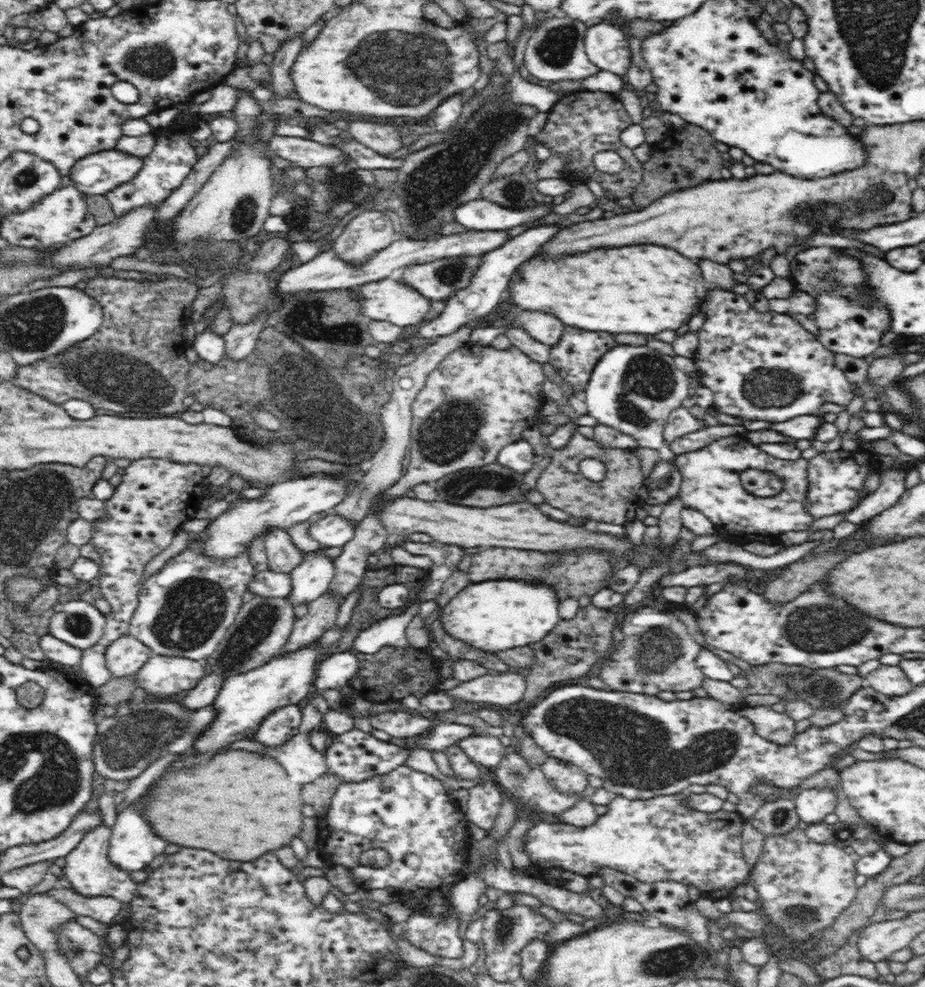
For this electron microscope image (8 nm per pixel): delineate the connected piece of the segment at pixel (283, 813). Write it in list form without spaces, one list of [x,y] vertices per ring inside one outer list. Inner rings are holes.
[[[228,749],[228,752],[214,756],[208,764],[200,763],[200,766],[184,768],[166,775],[137,804],[141,805],[141,812],[147,817],[156,834],[160,834],[166,842],[210,850],[220,858],[224,856],[224,859],[250,862],[264,852],[288,846],[292,838],[300,834],[304,820],[304,802],[300,798],[300,790],[302,786],[290,782],[284,768],[272,758],[260,756],[256,752]]]

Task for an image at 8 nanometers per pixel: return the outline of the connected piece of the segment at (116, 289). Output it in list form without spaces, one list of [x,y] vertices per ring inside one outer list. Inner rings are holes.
[[[170,276],[164,279],[164,282],[158,283],[140,283],[136,280],[122,280],[122,278],[94,278],[94,280],[87,281],[86,289],[83,292],[98,302],[104,314],[103,323],[100,325],[98,332],[89,339],[75,344],[66,352],[56,357],[48,357],[44,362],[38,362],[36,366],[18,367],[18,378],[16,378],[15,385],[59,405],[63,405],[70,399],[85,400],[100,413],[110,410],[110,412],[118,412],[121,416],[147,416],[150,418],[154,416],[177,416],[184,410],[188,411],[188,407],[184,405],[184,398],[188,398],[189,395],[188,374],[190,365],[188,363],[188,348],[193,346],[192,334],[188,334],[188,318],[192,314],[193,303],[198,297],[199,289],[199,286],[194,282]]]

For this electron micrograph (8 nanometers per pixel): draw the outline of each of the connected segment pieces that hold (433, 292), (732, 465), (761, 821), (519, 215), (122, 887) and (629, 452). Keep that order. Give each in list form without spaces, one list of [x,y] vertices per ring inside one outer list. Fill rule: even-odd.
[[[463,255],[408,266],[404,282],[430,301],[446,301],[471,285],[482,266],[482,258],[482,255]]]
[[[746,434],[722,436],[700,450],[679,454],[675,465],[683,480],[678,498],[684,508],[698,510],[715,524],[716,534],[724,541],[734,542],[734,536],[746,534],[780,534],[806,530],[814,518],[807,500],[808,460],[780,460],[750,443]],[[748,469],[771,471],[783,479],[783,492],[768,498],[749,493],[742,484],[741,474]]]
[[[778,799],[777,801],[760,806],[749,821],[754,828],[765,836],[781,835],[796,827],[803,827],[798,816],[795,801],[792,799]]]
[[[479,198],[461,204],[455,210],[455,221],[472,231],[494,231],[523,229],[524,222],[538,220],[546,216],[550,205],[541,205],[522,210],[512,210],[495,202]]]
[[[103,824],[97,826],[94,830],[87,832],[82,842],[68,854],[64,860],[63,874],[70,882],[72,890],[79,895],[85,897],[110,896],[118,901],[122,908],[116,916],[114,916],[113,923],[120,924],[124,918],[131,913],[129,902],[134,896],[136,890],[136,883],[130,879],[128,874],[121,868],[114,864],[108,855],[111,829]]]
[[[576,430],[564,448],[550,450],[550,453],[551,462],[536,480],[535,489],[543,493],[545,502],[551,507],[564,511],[570,517],[564,522],[592,527],[597,522],[624,526],[627,522],[636,520],[636,510],[642,508],[642,499],[637,493],[642,484],[642,473],[640,459],[636,458],[633,449],[602,446],[593,438],[586,438]],[[585,458],[597,458],[602,461],[605,474],[601,481],[588,480],[580,473],[578,464]]]

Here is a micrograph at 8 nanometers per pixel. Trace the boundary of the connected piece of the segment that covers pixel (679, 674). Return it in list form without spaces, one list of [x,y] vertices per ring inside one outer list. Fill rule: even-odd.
[[[643,607],[627,614],[622,622],[624,642],[602,666],[599,677],[612,691],[649,696],[662,690],[675,693],[702,686],[705,676],[695,665],[695,657],[702,647],[686,630],[674,613],[652,612],[651,607]]]

